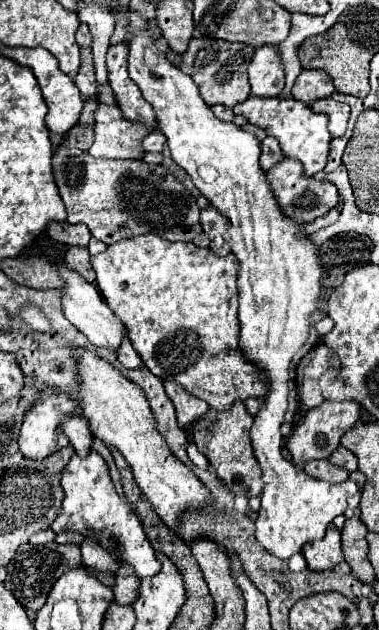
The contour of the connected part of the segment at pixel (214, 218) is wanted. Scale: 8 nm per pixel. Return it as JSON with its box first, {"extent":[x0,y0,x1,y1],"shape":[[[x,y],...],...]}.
{"extent":[201,207,229,255],"shape":[[[207,207],[201,211],[201,225],[205,235],[211,239],[211,251],[217,255],[227,255],[229,253],[229,245],[227,245],[229,219],[219,215],[215,207]]]}

